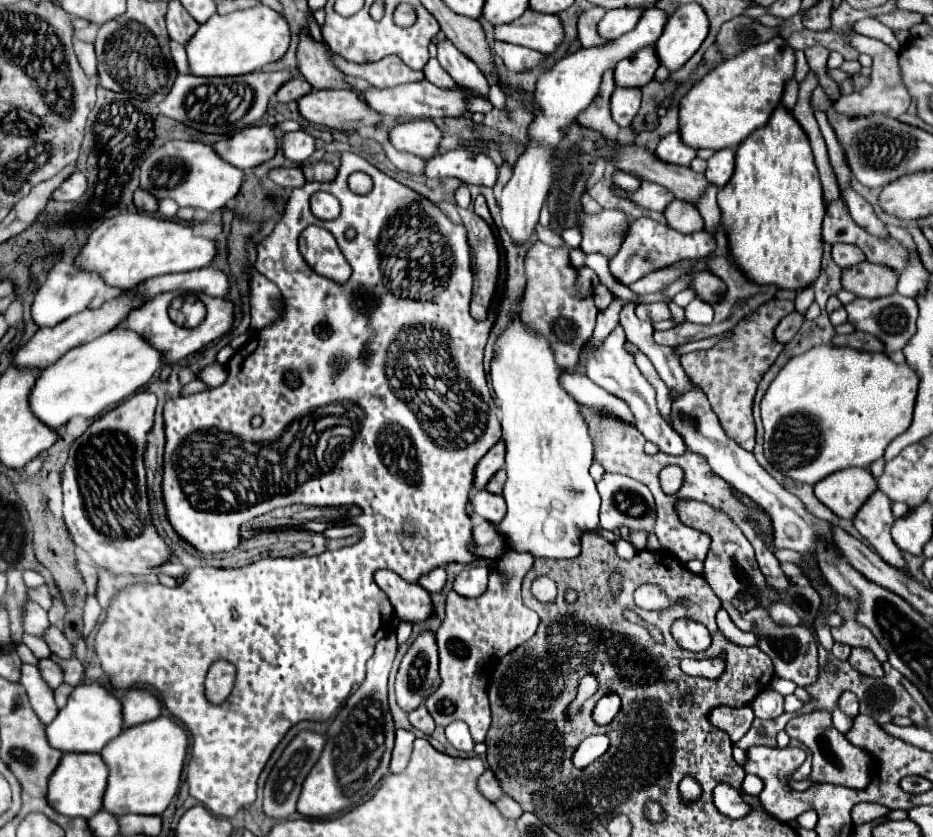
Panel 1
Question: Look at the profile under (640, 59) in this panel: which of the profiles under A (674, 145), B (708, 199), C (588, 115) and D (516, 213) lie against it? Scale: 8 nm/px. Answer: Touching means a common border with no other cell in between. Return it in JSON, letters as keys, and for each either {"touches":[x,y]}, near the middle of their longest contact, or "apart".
{"A":"apart","B":"apart","C":{"touches":[614,77]},"D":{"touches":[633,54]}}

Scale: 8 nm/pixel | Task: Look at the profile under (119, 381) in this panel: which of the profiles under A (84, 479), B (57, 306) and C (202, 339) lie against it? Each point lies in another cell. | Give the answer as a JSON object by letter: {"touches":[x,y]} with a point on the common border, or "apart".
{"A":{"touches":[122,401]},"B":"apart","C":{"touches":[147,339]}}

